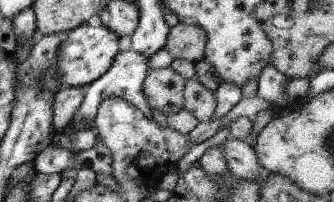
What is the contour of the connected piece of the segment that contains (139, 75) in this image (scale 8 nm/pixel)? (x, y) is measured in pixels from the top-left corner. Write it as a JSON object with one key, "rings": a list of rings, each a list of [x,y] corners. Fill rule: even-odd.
{"rings":[[[131,49],[128,51],[120,51],[115,55],[111,67],[109,67],[99,79],[96,79],[93,83],[85,87],[83,101],[74,113],[67,129],[73,132],[85,129],[91,121],[94,121],[101,101],[105,101],[105,99],[109,99],[109,97],[119,97],[119,99],[125,99],[125,101],[131,102],[131,105],[138,106],[144,115],[152,119],[152,110],[147,104],[145,93],[143,93],[143,81],[145,81],[149,59],[151,59],[151,57],[147,57],[147,55],[137,53],[137,51]]]}

